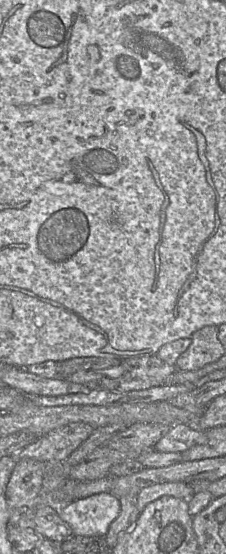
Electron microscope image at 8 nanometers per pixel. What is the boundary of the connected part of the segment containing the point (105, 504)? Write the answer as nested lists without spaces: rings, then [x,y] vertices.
[[[99,493],[59,506],[60,517],[70,526],[73,535],[105,537],[110,524],[120,513],[120,501],[111,493]]]

